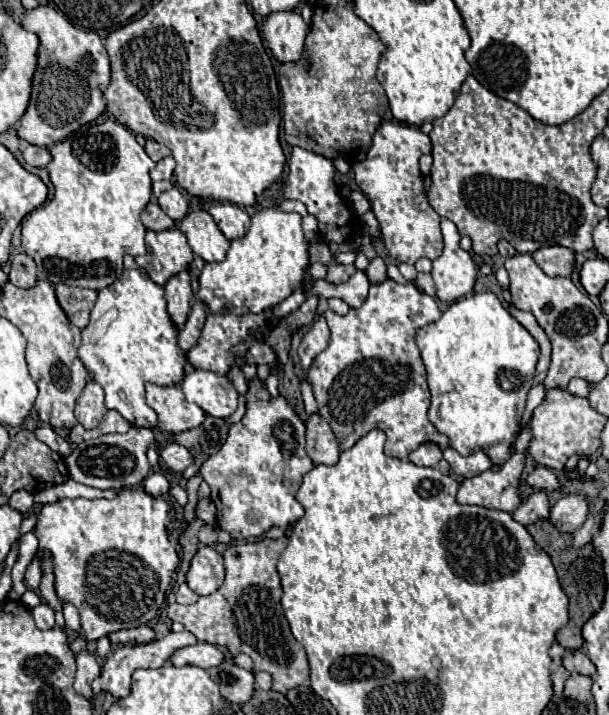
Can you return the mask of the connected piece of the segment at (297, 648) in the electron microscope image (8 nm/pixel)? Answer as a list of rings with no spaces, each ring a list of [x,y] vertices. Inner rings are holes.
[[[288,536],[272,540],[260,538],[256,542],[234,542],[224,550],[226,580],[210,596],[198,598],[196,604],[184,606],[172,602],[168,606],[168,618],[182,622],[200,642],[220,644],[230,650],[230,654],[244,652],[254,660],[252,672],[268,672],[274,680],[272,690],[288,692],[300,684],[308,682],[308,658],[304,646],[292,636],[288,620],[280,604],[282,586],[276,570],[278,558],[288,546]]]

